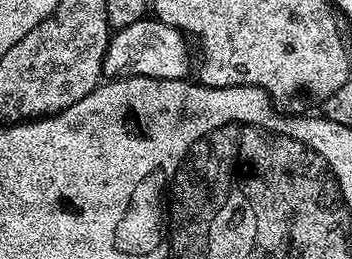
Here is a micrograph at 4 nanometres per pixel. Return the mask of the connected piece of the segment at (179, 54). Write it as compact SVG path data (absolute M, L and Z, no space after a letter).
M147 18L140 22L132 22L132 26L119 28L110 37L110 45L106 47L102 74L106 78L145 78L147 80L186 80L191 75L190 52L186 49L187 37L177 28L162 23L157 18Z

